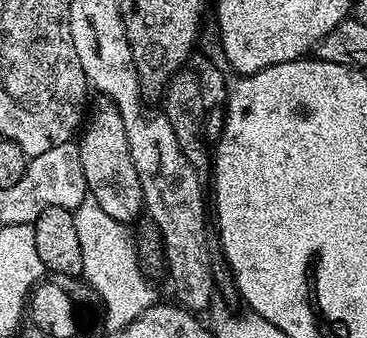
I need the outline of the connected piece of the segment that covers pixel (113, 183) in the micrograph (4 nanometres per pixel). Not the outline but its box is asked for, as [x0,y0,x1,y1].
[78,99,145,224]

